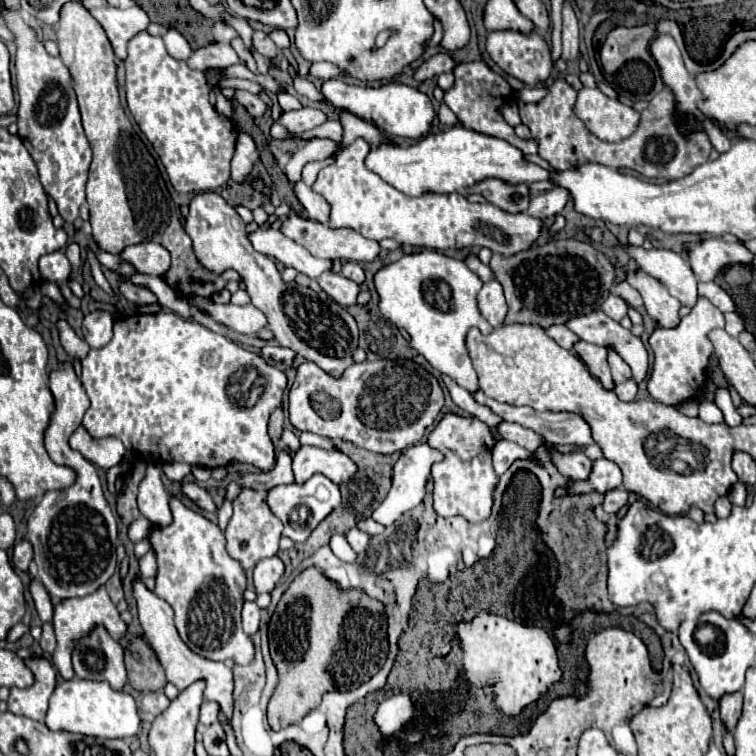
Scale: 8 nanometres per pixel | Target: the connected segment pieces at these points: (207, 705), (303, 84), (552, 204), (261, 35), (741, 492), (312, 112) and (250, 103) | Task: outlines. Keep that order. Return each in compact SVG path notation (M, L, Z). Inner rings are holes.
M205 701L201 705L201 723L211 725L217 721L217 717L219 717L219 705L215 705L215 701Z
M295 77L295 83L293 83L293 87L295 87L295 91L297 91L297 93L305 95L309 101L323 101L321 93L317 93L315 85L313 85L309 79L301 79L301 77Z
M555 187L549 193L535 197L529 203L527 215L535 217L535 219L541 219L541 221L543 219L551 219L551 217L555 217L565 207L567 201L569 201L569 191L561 189L561 187Z
M253 31L253 47L257 53L265 55L267 59L273 59L277 55L277 47L265 31Z
M735 483L727 497L729 497L729 501L731 501L733 505L741 505L741 507L743 507L745 501L747 501L747 489L745 489L745 485L743 485L743 483Z
M303 107L299 111L289 111L289 113L283 113L277 121L281 125L285 125L289 131L293 133L303 133L303 131L309 131L321 123L325 123L329 117L321 111L321 109L311 109L311 107Z
M235 91L235 99L249 111L251 117L261 117L267 111L267 105L259 99L259 95L253 95L249 91Z

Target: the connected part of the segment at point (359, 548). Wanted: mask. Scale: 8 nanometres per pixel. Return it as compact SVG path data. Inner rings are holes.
M351 529L351 531L347 533L347 541L349 541L349 545L351 545L357 553L363 553L363 551L367 549L369 541L371 541L371 535L367 535L367 533L359 531L359 529Z

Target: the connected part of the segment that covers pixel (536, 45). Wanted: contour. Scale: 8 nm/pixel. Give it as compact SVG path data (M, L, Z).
M511 29L505 31L491 31L487 35L487 53L491 55L491 59L511 77L523 81L525 85L537 87L543 85L553 71L553 61L551 61L551 49L545 43L545 39L537 33L531 31L529 35L525 33L515 33Z

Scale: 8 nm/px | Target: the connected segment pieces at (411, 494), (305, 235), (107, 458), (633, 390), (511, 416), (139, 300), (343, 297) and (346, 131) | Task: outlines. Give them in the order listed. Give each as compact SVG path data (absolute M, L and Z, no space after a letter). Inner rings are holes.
M417 443L409 449L405 449L393 467L393 485L391 485L385 501L379 505L379 509L375 509L373 519L383 525L393 525L405 511L415 509L425 497L425 483L431 475L431 465L441 459L443 459L443 455L437 449L429 447L427 443Z
M291 213L283 221L281 233L287 235L287 237L291 237L293 241L297 241L299 245L303 245L311 255L321 257L321 259L343 259L343 261L365 263L365 261L373 261L381 253L381 247L379 247L377 241L365 239L361 233L357 233L353 229L331 229L329 225L323 225L319 221L313 221L309 217L297 215L297 213Z
M79 427L73 437L71 437L71 449L79 451L87 461L101 469L111 469L119 465L125 457L125 447L119 439L115 437L105 437L105 439L93 439L83 427Z
M629 379L629 381L621 383L621 385L617 385L615 387L615 393L617 393L617 397L621 401L633 401L635 395L637 395L637 383L633 379Z
M477 391L473 397L477 403L489 405L505 421L519 423L523 427L533 429L535 433L543 435L549 443L579 445L579 447L587 447L593 443L589 425L583 421L583 417L579 417L575 413L553 413L553 411L539 413L531 407L513 407L513 405L489 399L481 391Z
M119 279L119 291L123 293L123 297L133 303L133 305L145 305L145 303L155 303L155 295L149 293L147 289L139 289L135 287L131 281L127 279Z
M325 271L321 277L319 277L319 285L321 289L333 297L341 307L351 307L357 303L357 295L359 295L359 285L339 273L333 273L333 271Z
M337 109L337 117L343 125L343 141L341 145L347 147L349 143L353 143L357 137L367 139L369 143L379 143L379 141L391 141L387 135L383 135L383 131L379 131L373 123L359 119L357 115L345 111L345 109Z

